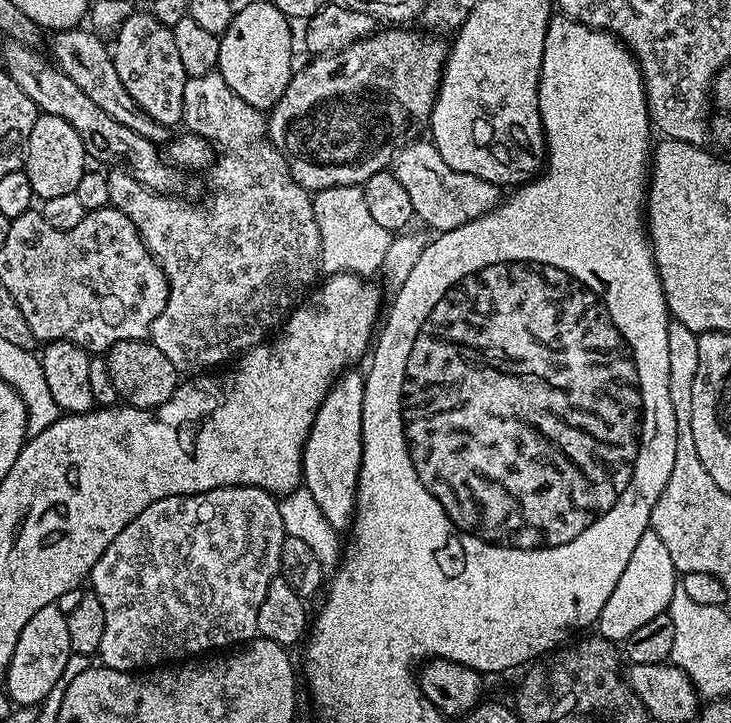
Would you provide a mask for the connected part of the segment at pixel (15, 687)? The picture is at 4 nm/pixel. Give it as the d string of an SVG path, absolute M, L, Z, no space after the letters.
M47 604L22 626L18 646L8 663L6 691L16 706L40 706L51 692L57 691L60 679L66 676L66 662L74 655L70 646L68 613L56 604Z

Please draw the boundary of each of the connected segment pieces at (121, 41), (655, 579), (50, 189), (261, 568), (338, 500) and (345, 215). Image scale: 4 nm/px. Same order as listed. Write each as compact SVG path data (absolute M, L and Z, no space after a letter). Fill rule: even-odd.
M133 11L132 16L122 22L122 30L118 30L114 38L116 46L111 49L114 67L131 98L146 114L158 123L176 126L184 115L184 87L189 76L184 72L182 58L178 58L171 28L157 16L144 12Z
M644 532L634 548L634 554L630 556L630 562L626 562L626 570L622 570L622 578L618 578L618 586L614 586L614 594L610 594L606 606L602 606L598 621L599 635L605 640L627 642L646 622L667 613L677 587L678 573L674 558L670 558L670 550L666 550L656 532Z
M37 115L34 130L30 130L23 167L30 178L33 197L45 201L75 192L86 170L84 160L86 161L86 153L82 138L78 138L78 130L74 130L70 122L62 122L62 118L57 116Z
M226 486L189 496L171 496L146 506L146 510L142 510L142 514L138 514L138 518L134 518L134 522L130 522L126 526L126 530L122 530L122 534L118 534L118 538L114 538L114 542L110 542L110 546L106 546L102 558L98 558L98 562L92 567L91 591L98 598L98 602L102 602L102 610L106 618L106 626L102 630L102 642L98 653L99 663L105 668L123 672L156 670L161 666L171 665L168 664L171 660L184 662L189 658L211 653L208 652L211 648L229 647L228 649L231 649L233 646L244 646L257 639L258 612L266 596L267 587L270 586L273 579L281 575L280 559L285 537L286 533L282 526L282 514L277 497L273 493L254 486Z
M356 370L345 371L326 394L314 426L304 443L303 487L314 494L326 522L337 530L351 525L356 510L356 487L362 466L362 402L364 401L364 376Z
M352 185L350 187L327 188L324 191L315 193L315 196L313 197L312 205L314 206L315 220L318 222L318 226L319 226L320 244L321 244L321 269L325 273L332 275L338 272L350 272L350 273L354 273L356 276L363 276L365 278L370 278L372 277L371 275L374 272L379 273L381 271L381 268L383 267L385 262L386 253L390 248L390 246L392 245L394 236L393 233L390 233L388 230L385 230L385 228L382 228L382 226L379 226L378 222L375 221L373 216L371 216L370 210L369 208L367 208L363 187L360 187L359 185Z

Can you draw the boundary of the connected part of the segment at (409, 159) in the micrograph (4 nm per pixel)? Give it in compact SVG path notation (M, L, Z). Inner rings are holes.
M427 139L419 140L405 144L396 153L390 168L398 182L402 182L406 194L410 194L410 206L417 221L421 220L422 223L429 224L424 226L429 229L436 228L435 231L441 233L467 224L469 220L477 220L487 212L495 212L497 206L502 203L501 185L446 166L435 144Z

